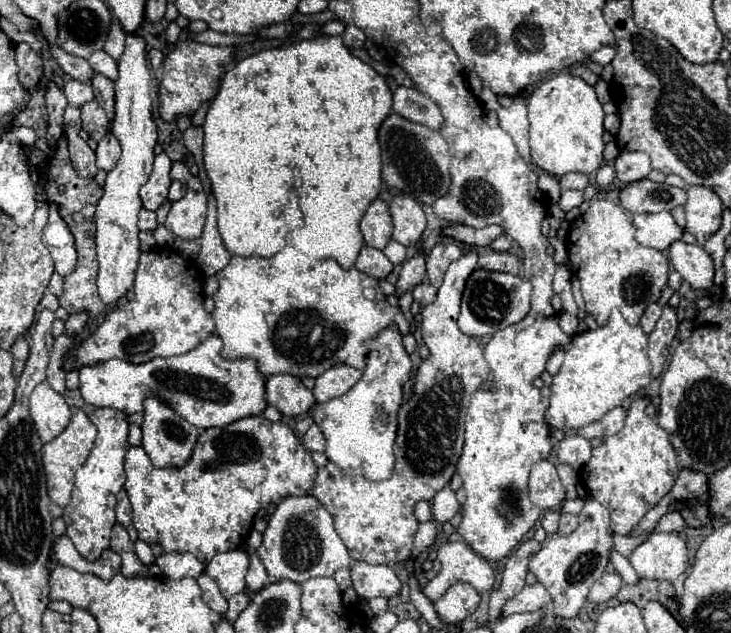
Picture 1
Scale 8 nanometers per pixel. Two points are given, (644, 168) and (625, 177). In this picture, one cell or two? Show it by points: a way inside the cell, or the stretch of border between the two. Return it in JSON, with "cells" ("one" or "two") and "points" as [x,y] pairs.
{"cells":"one","points":[[635,171]]}

